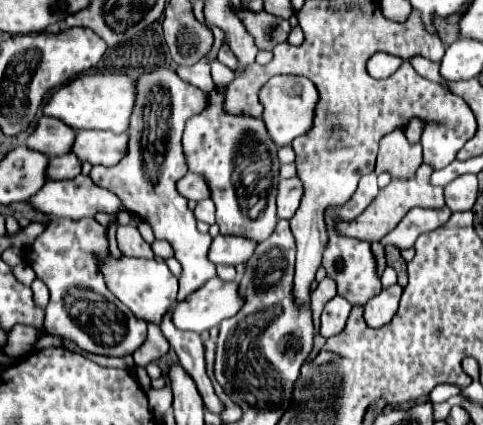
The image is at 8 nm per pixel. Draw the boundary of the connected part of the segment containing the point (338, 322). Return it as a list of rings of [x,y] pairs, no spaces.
[[[333,297],[331,301],[327,301],[323,313],[321,313],[321,323],[319,323],[319,335],[329,339],[333,335],[337,335],[339,331],[343,331],[345,321],[349,317],[351,311],[351,303],[343,297]]]

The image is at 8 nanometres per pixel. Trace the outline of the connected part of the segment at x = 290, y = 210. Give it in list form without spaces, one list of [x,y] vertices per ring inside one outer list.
[[[299,177],[281,179],[277,189],[277,215],[281,219],[291,219],[299,207],[301,197],[303,197],[303,185]]]

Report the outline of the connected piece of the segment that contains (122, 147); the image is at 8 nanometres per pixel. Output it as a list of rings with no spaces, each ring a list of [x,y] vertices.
[[[77,131],[73,153],[81,161],[89,161],[91,165],[117,165],[127,155],[127,133],[111,133],[111,131]]]

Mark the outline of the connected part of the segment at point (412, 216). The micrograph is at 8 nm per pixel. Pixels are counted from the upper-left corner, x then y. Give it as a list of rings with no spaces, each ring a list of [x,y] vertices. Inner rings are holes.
[[[413,207],[405,215],[405,219],[401,219],[401,223],[389,235],[385,235],[385,239],[381,239],[381,245],[395,245],[397,249],[409,249],[415,245],[415,239],[421,233],[441,227],[451,215],[453,213],[449,207],[441,207],[441,209]]]

